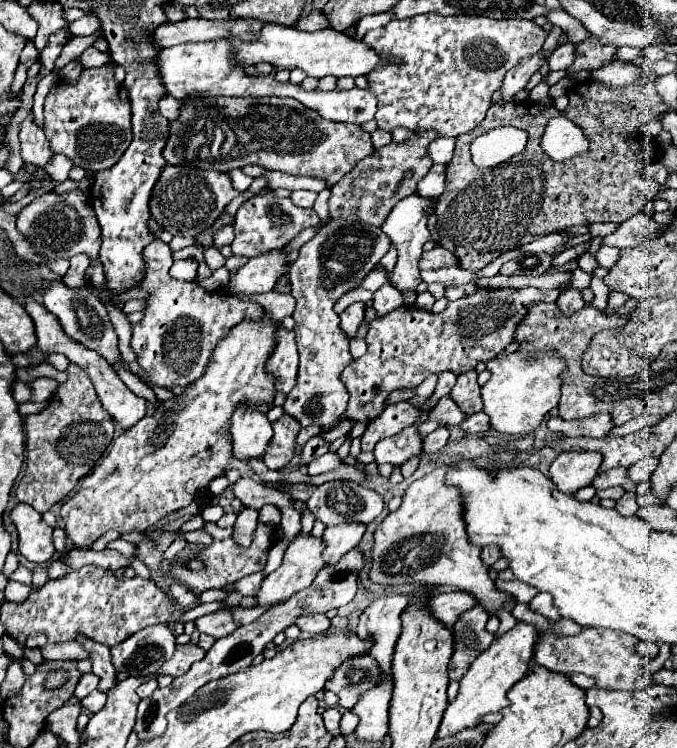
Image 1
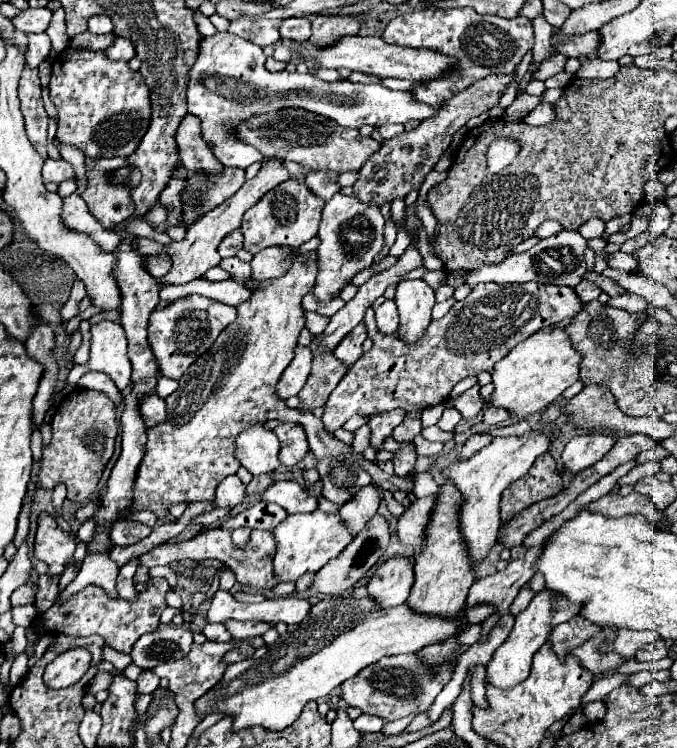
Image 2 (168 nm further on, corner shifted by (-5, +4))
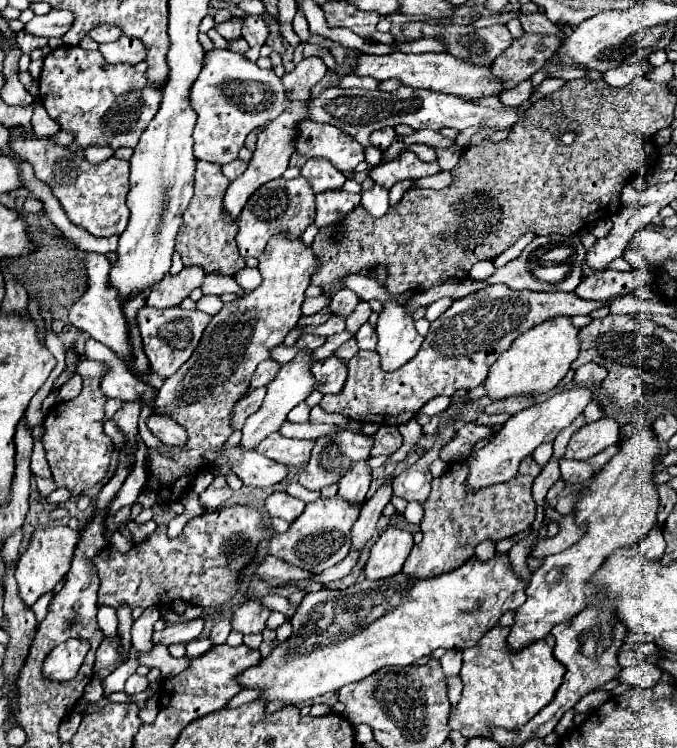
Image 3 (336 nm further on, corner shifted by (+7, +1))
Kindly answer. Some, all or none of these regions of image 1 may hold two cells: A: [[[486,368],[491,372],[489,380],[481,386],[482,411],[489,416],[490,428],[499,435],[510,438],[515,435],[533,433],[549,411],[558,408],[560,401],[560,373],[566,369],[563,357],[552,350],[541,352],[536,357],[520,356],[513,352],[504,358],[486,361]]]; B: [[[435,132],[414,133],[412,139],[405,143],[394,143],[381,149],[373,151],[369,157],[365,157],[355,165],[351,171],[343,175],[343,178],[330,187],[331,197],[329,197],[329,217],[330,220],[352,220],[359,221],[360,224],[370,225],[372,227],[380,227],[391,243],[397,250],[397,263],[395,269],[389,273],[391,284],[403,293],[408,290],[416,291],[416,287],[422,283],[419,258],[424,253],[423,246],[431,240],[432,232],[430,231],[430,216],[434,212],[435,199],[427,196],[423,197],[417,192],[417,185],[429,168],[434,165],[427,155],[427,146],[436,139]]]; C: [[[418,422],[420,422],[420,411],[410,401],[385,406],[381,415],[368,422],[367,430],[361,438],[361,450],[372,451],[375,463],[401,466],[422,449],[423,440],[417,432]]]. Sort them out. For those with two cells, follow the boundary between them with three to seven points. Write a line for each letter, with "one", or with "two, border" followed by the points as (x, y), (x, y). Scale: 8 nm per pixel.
A: one
B: two, border (415, 192), (400, 199), (386, 215), (385, 220), (380, 226)
C: two, border (416, 423), (408, 425), (396, 434), (382, 438), (373, 447), (373, 451)

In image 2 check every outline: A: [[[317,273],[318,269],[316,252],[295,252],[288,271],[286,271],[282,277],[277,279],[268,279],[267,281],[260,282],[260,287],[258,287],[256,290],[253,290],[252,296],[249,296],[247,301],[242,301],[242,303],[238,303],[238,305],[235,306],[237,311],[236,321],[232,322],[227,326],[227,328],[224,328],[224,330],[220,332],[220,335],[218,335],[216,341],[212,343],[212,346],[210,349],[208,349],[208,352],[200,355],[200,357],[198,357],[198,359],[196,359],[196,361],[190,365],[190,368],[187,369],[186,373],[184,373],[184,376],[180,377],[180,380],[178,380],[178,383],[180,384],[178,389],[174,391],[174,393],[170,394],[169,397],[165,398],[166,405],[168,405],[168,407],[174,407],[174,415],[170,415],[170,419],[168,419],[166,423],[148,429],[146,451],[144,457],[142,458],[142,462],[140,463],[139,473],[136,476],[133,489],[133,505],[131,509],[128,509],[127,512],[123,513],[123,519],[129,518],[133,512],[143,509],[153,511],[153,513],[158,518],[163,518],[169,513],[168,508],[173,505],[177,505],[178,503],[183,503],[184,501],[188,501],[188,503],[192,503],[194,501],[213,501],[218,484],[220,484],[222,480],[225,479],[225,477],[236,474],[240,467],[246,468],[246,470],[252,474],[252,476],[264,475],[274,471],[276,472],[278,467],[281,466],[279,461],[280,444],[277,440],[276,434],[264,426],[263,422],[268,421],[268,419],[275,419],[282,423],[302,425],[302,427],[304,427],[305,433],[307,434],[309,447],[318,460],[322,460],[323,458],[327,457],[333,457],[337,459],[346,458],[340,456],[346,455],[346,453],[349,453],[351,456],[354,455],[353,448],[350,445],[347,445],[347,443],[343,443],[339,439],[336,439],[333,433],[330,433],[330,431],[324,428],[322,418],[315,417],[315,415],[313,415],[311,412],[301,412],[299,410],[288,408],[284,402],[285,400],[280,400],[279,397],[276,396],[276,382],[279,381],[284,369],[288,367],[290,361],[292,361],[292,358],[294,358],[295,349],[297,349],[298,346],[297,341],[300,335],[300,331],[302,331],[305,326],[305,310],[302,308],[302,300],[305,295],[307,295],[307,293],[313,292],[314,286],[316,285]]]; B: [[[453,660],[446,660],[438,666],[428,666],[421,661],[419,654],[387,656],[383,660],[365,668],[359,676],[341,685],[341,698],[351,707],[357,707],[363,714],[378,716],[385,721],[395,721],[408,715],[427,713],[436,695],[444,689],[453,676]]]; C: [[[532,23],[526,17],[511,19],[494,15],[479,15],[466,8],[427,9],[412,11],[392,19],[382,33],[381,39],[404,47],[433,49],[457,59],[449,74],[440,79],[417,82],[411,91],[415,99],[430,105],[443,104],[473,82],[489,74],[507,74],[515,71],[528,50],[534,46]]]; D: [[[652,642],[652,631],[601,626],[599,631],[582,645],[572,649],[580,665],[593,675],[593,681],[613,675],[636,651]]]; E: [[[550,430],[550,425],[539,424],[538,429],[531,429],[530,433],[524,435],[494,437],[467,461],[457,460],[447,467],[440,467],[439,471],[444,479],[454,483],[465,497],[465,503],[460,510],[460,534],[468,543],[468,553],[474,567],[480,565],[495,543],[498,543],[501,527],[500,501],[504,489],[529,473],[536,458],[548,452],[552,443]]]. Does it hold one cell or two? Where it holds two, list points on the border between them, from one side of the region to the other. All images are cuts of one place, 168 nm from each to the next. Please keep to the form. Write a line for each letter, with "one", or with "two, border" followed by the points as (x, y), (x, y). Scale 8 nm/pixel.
A: two, border (262, 422), (257, 422), (246, 428), (234, 441), (233, 456), (241, 466)
B: one
C: one
D: two, border (616, 627), (615, 639), (612, 643), (613, 648), (626, 659)
E: one

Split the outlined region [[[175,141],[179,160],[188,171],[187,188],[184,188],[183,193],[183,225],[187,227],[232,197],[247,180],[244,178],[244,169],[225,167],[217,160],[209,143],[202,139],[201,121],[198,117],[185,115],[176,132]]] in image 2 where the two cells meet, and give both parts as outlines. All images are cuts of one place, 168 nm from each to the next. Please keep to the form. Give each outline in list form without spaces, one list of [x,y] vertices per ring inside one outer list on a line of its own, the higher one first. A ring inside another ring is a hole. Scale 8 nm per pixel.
[[[186,114],[180,122],[175,141],[179,160],[189,172],[205,173],[205,176],[219,176],[224,165],[215,157],[209,143],[201,136],[201,121],[198,117]]]
[[[225,167],[219,176],[188,171],[187,188],[183,193],[183,225],[192,225],[239,191],[247,181],[244,172],[244,169],[233,167]]]

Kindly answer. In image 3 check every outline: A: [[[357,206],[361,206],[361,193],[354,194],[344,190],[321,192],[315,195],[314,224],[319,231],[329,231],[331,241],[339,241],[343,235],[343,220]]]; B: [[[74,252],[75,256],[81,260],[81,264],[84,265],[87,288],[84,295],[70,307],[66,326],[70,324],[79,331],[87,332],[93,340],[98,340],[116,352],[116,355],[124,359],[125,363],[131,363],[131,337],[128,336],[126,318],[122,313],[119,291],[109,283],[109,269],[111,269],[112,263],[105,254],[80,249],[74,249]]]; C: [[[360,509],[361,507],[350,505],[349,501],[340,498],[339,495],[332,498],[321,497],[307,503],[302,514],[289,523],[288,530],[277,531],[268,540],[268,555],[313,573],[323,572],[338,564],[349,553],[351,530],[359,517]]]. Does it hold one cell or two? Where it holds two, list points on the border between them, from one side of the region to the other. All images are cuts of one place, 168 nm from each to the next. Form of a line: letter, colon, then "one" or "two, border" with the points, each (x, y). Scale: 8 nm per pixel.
A: one
B: one
C: one

